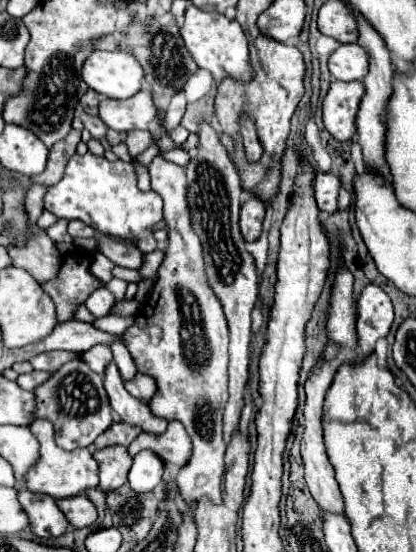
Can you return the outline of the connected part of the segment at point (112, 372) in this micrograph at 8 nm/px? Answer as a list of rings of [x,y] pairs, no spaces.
[[[114,361],[104,371],[104,389],[108,393],[110,407],[116,411],[116,415],[118,415],[120,421],[130,423],[130,425],[138,425],[138,427],[142,427],[142,431],[156,433],[156,435],[160,435],[160,433],[166,431],[168,421],[162,419],[162,417],[154,417],[150,413],[148,403],[138,401],[136,397],[132,397],[124,389],[120,371],[118,371],[118,367],[116,367]]]

